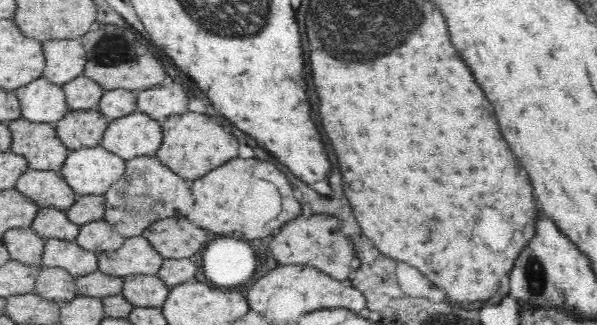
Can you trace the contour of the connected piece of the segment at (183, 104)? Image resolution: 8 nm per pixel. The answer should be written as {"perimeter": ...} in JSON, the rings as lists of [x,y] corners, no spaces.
{"perimeter":[[[179,83],[156,85],[143,91],[136,91],[136,109],[161,122],[171,115],[183,115],[189,109],[189,97]]]}

